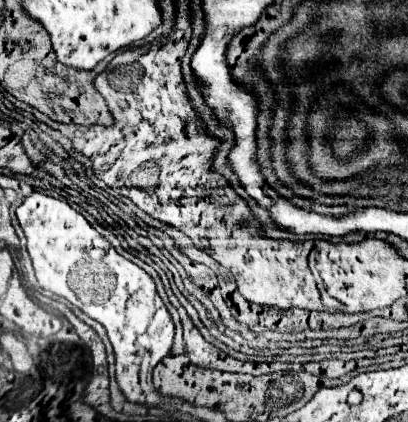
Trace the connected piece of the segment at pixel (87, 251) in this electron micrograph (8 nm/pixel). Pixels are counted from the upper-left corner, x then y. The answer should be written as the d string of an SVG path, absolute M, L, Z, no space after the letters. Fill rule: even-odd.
M32 192L16 208L16 216L28 240L26 248L38 284L44 290L70 300L106 328L116 354L116 382L130 402L138 402L138 366L142 366L144 360L138 358L138 354L148 352L168 356L174 342L174 322L160 296L156 296L154 280L140 266L120 256L80 212L58 198ZM126 332L140 336L126 338Z

